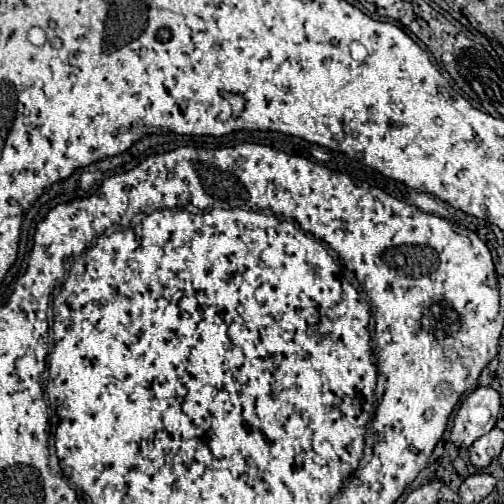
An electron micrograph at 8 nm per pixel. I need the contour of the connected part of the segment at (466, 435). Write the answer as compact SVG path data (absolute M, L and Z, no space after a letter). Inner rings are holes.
M477 387L463 399L461 407L457 409L453 429L449 435L451 443L455 447L471 447L475 439L495 427L499 407L501 401L495 389Z

